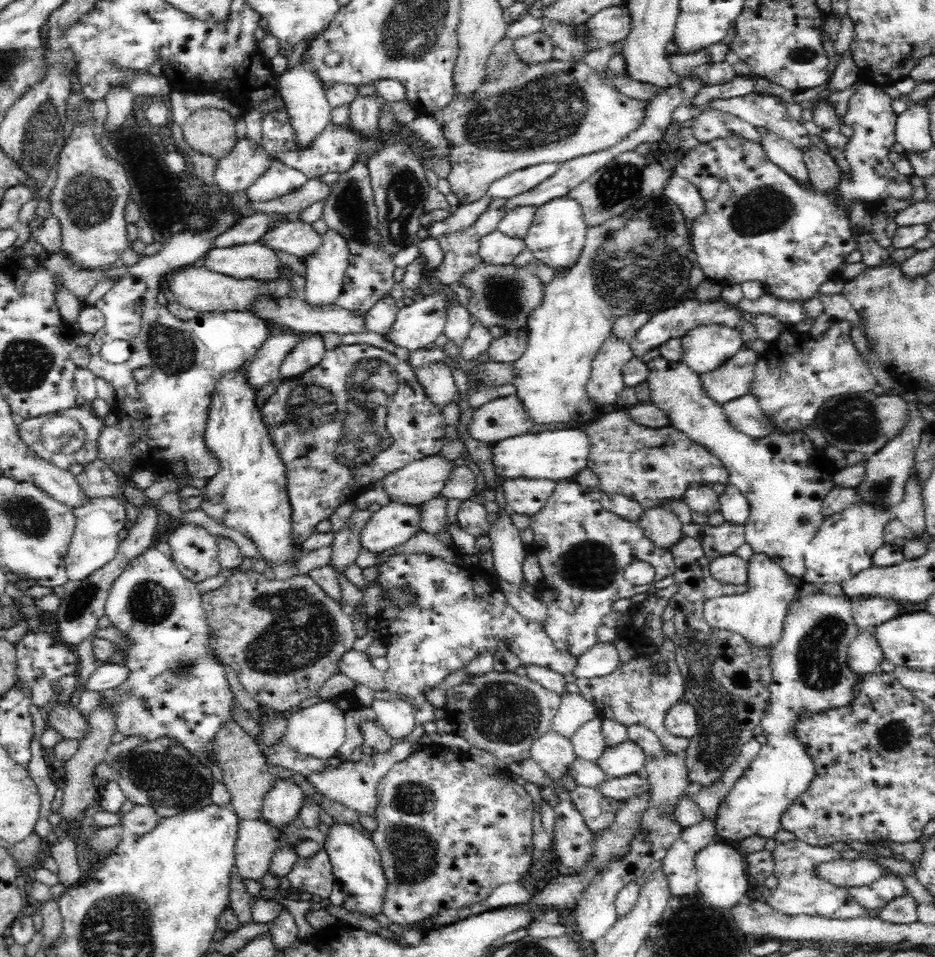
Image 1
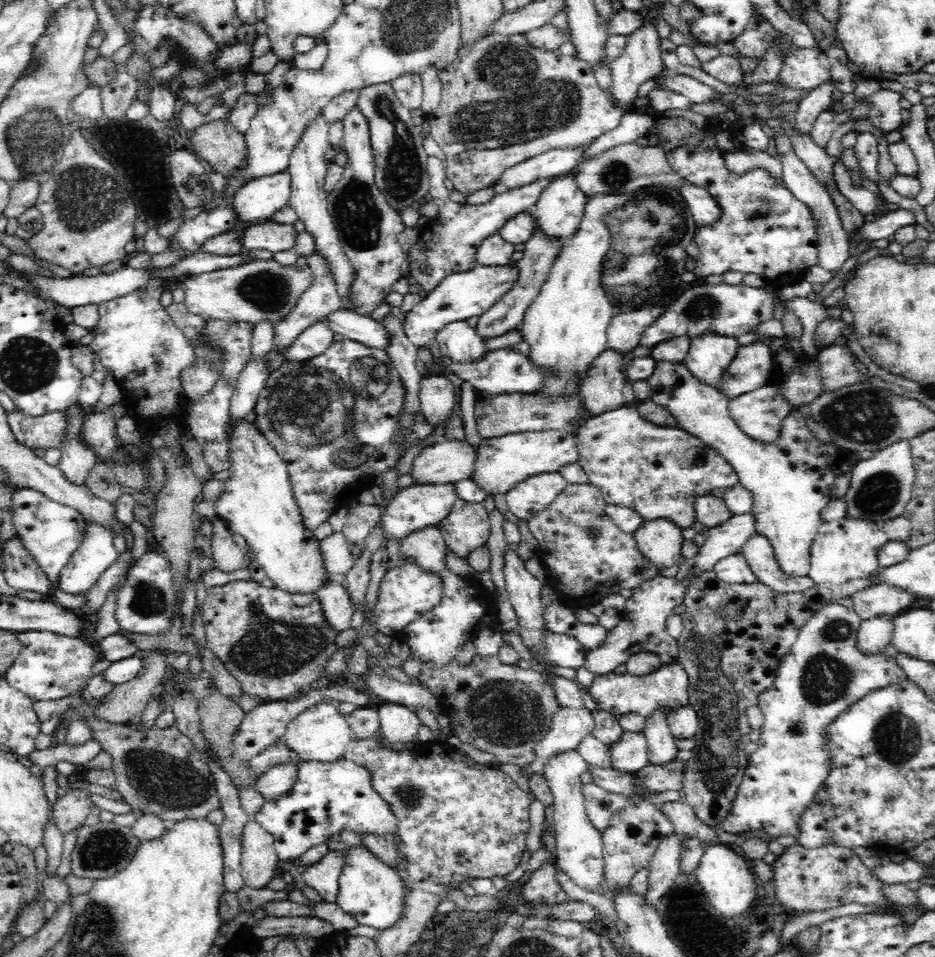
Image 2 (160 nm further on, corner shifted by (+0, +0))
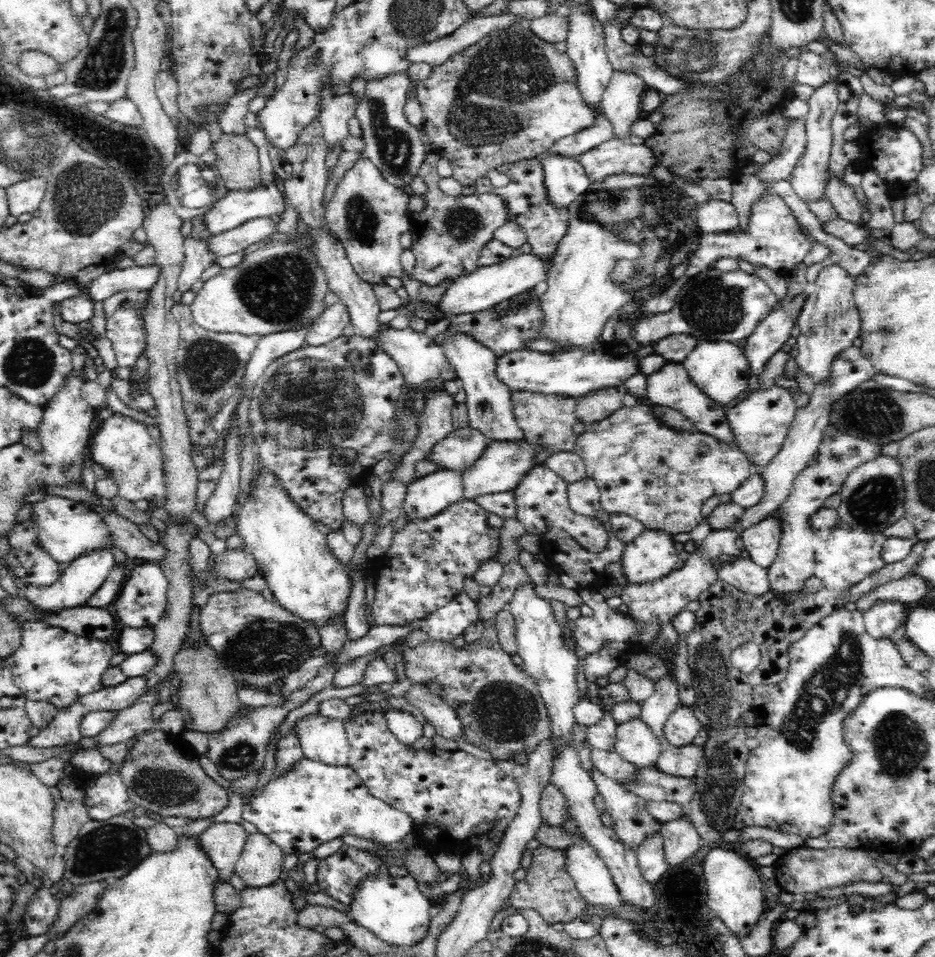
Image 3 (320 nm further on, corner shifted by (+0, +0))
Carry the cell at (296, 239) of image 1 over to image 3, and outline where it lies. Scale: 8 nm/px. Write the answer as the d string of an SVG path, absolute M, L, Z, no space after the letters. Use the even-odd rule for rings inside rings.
M255 218L244 222L232 230L208 237L208 248L216 257L238 254L244 251L250 244L256 244L259 240L268 238L276 230L276 224L268 218Z

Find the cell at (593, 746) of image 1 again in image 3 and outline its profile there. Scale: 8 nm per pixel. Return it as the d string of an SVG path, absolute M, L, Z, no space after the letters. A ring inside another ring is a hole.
M591 750L591 760L593 766L596 767L604 776L612 778L617 783L630 782L632 778L636 778L640 767L630 764L630 762L622 759L615 751Z

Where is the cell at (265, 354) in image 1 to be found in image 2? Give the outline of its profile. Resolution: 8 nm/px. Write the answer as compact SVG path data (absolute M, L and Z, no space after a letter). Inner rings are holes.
M265 358L250 361L238 376L229 407L229 421L231 423L244 419L246 414L255 409L260 392L270 378L271 371L266 366Z

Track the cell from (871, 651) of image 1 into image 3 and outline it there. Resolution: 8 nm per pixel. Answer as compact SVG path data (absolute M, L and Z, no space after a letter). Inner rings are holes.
M877 600L868 612L863 613L866 633L872 639L886 638L906 619L904 603L890 600Z

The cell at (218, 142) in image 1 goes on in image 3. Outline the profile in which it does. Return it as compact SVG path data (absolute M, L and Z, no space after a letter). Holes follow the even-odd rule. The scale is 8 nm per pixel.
M222 135L218 142L211 144L210 148L217 154L214 168L219 170L228 190L250 190L261 182L260 162L258 161L258 149L247 136Z

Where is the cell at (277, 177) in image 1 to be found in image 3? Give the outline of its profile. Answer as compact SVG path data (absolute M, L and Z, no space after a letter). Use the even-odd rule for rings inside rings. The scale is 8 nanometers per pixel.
M262 179L258 186L250 190L228 190L226 196L218 199L213 207L205 212L203 223L210 234L217 235L255 218L268 218L273 214L280 216L285 208L286 201L274 181Z

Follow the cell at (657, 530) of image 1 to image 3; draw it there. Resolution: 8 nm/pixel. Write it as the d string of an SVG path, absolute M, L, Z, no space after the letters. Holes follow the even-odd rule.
M644 529L627 543L621 556L621 566L627 584L652 582L670 574L676 568L678 551L674 537L664 530Z

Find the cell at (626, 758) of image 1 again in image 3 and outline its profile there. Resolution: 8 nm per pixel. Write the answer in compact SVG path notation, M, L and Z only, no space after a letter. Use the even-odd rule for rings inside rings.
M640 717L617 726L614 751L637 767L654 767L662 753L660 741Z

